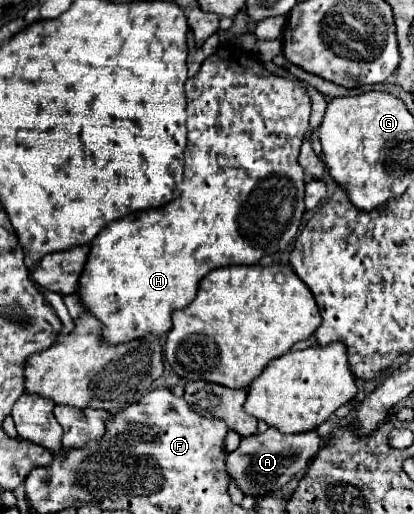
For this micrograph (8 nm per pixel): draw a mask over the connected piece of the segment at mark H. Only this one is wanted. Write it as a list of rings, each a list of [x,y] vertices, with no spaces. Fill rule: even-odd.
[[[221,49],[219,53],[207,57],[199,69],[199,73],[193,79],[187,79],[185,83],[185,97],[187,97],[187,147],[185,147],[185,171],[183,171],[183,191],[177,199],[171,203],[159,207],[159,209],[147,209],[137,211],[135,215],[127,215],[125,219],[119,219],[115,223],[109,223],[93,241],[89,259],[85,263],[83,275],[79,277],[79,301],[81,305],[101,321],[101,339],[105,343],[129,343],[133,339],[143,339],[149,333],[163,335],[171,329],[171,313],[177,309],[185,309],[197,293],[199,281],[213,269],[225,267],[225,265],[255,265],[261,257],[273,255],[279,251],[285,251],[291,241],[297,237],[301,215],[305,213],[303,207],[303,191],[305,191],[305,179],[303,171],[299,171],[299,147],[303,141],[303,135],[309,127],[309,113],[311,113],[311,99],[307,89],[301,83],[295,83],[287,77],[279,77],[269,73],[265,67],[261,67],[251,55],[243,51],[229,51]]]

